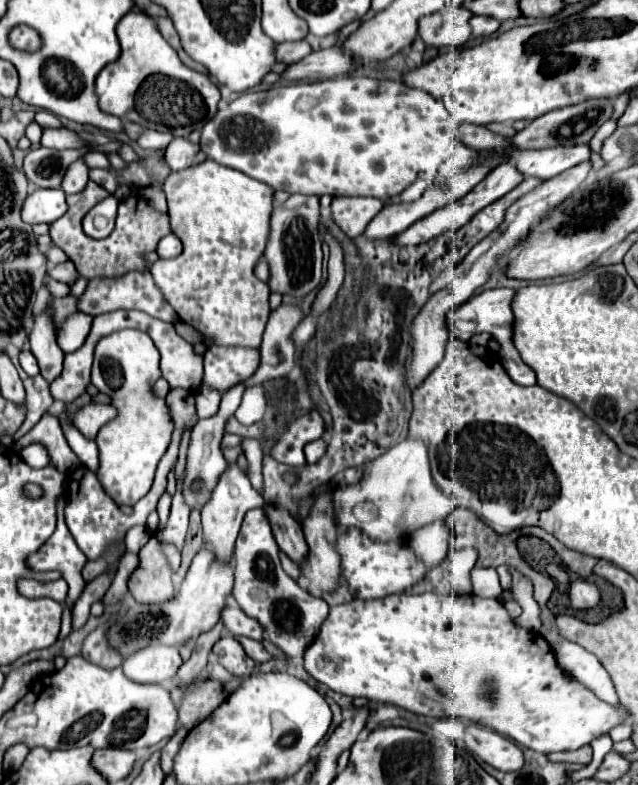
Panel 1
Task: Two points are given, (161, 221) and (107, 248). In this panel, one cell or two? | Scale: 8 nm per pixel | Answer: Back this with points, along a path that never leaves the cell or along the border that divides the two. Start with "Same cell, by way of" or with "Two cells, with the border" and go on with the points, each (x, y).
Same cell, by way of (139, 250)

